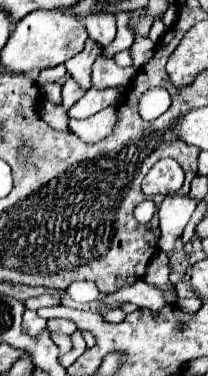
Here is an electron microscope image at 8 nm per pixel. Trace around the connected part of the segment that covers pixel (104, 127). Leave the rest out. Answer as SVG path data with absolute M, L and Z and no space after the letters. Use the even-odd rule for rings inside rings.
M125 91L119 93L115 103L111 103L109 107L105 107L105 109L95 113L93 117L89 117L85 121L71 119L69 121L71 131L73 133L85 133L85 135L81 135L81 141L85 141L85 143L97 143L103 137L107 137L109 133L113 133L113 123L117 121L117 105L121 103L121 97L125 97ZM83 123L85 123L85 127L83 127Z

